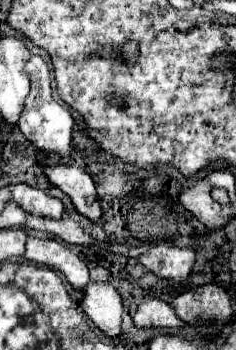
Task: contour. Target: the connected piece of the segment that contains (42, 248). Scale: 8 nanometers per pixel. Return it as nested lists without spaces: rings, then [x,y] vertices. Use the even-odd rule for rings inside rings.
[[[30,237],[26,243],[26,259],[58,269],[76,291],[82,291],[90,283],[86,263],[56,239]]]

